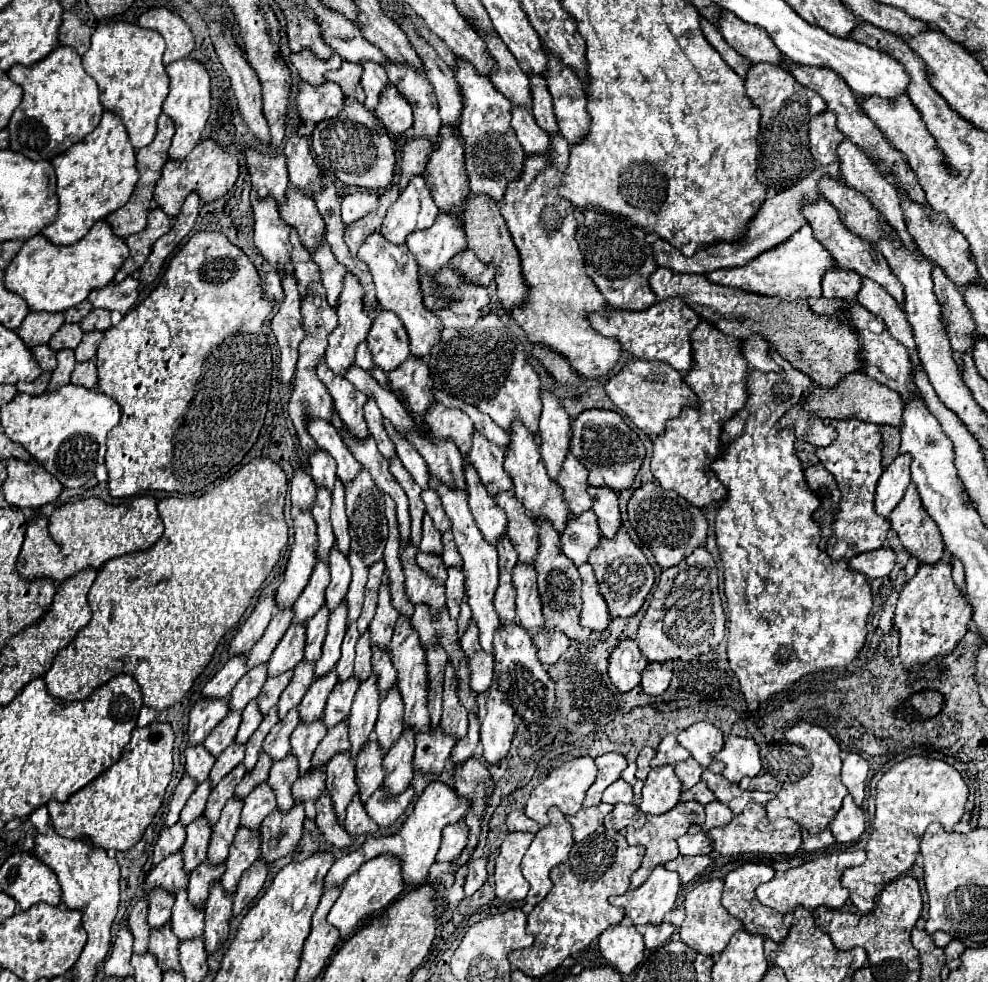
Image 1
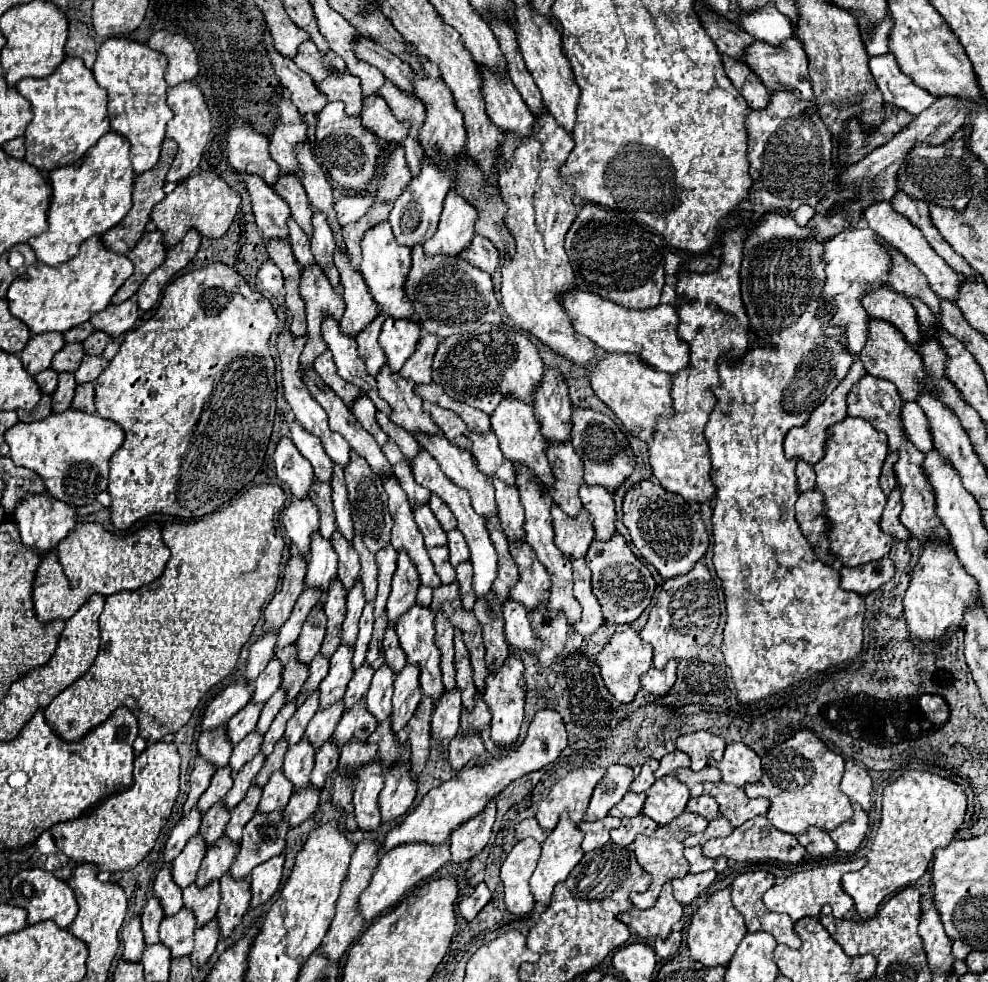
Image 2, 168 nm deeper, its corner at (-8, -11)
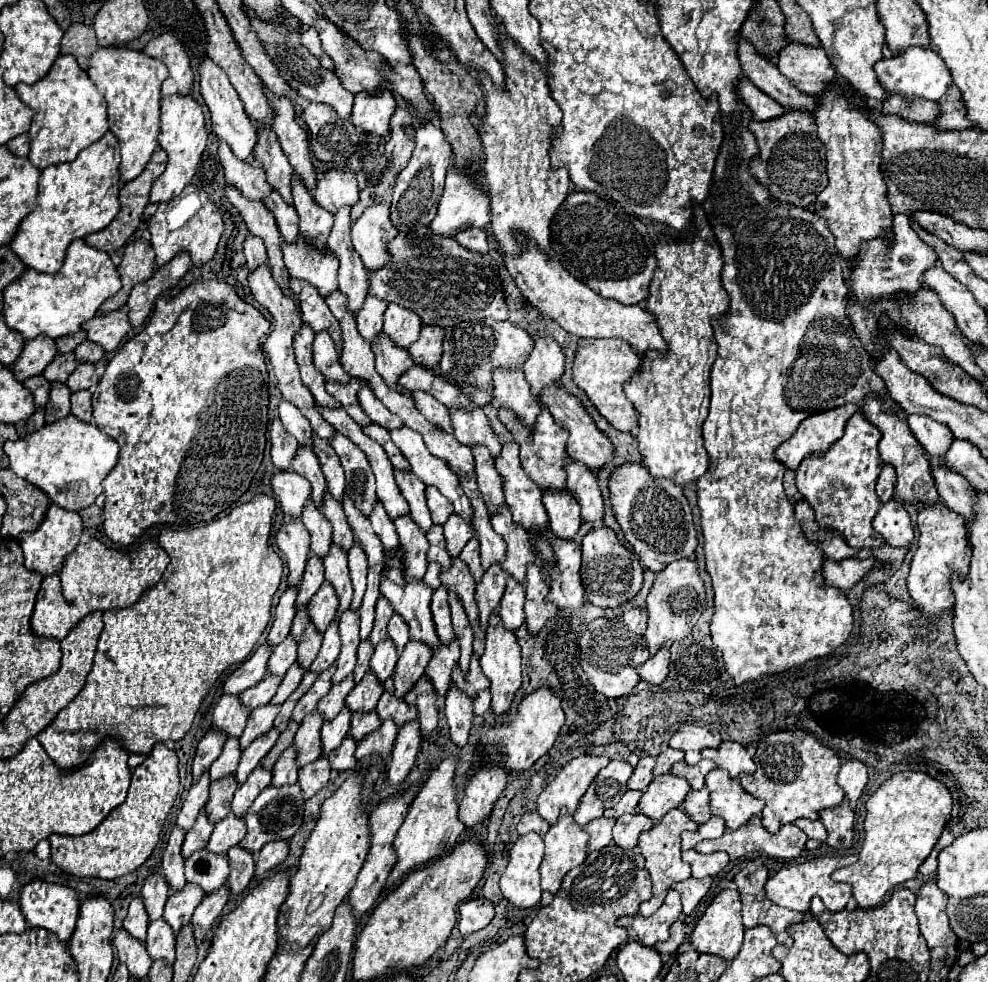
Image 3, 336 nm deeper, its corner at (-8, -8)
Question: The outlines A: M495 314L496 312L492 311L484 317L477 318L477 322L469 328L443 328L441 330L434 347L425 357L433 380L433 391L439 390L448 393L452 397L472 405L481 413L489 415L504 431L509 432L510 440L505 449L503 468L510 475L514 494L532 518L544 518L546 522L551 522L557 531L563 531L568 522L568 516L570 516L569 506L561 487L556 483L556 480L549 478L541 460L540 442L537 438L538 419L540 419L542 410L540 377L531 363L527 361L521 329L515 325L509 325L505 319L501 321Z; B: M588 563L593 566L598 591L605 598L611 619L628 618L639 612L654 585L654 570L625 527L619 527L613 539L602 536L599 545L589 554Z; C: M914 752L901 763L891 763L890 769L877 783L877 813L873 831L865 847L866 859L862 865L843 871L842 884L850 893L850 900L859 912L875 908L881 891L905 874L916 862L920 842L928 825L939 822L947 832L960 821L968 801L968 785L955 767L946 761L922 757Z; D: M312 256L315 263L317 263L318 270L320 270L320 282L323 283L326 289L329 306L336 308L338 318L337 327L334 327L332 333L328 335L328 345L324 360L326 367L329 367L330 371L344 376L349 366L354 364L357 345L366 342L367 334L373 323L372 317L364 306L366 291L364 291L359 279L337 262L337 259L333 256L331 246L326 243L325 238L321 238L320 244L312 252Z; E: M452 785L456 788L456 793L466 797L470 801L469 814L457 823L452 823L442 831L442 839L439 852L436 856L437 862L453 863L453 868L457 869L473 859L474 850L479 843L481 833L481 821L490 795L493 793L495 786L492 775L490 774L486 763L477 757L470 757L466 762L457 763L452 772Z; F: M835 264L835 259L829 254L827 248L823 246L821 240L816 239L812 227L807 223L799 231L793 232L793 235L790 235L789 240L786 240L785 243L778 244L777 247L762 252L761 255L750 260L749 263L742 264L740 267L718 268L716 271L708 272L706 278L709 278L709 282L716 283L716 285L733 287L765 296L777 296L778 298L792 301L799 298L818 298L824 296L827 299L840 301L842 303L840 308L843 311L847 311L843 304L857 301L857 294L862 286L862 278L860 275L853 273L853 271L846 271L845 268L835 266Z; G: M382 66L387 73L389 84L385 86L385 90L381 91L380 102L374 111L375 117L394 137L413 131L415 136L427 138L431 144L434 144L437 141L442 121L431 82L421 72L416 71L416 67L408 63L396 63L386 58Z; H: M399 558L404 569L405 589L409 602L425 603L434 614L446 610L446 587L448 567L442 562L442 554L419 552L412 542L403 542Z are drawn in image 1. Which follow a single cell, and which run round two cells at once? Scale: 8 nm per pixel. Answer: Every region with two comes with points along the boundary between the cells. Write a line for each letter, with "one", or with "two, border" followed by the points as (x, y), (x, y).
A: two, border (509, 432), (509, 426), (518, 419), (536, 437)
B: one
C: one
D: two, border (348, 272), (343, 278), (336, 307)
E: two, border (465, 818), (464, 821), (469, 829), (467, 842), (453, 863)
F: two, border (835, 266), (821, 278), (822, 295)
G: two, border (389, 84), (392, 84), (412, 107), (411, 130)
H: two, border (420, 552), (415, 557), (416, 562), (443, 584)

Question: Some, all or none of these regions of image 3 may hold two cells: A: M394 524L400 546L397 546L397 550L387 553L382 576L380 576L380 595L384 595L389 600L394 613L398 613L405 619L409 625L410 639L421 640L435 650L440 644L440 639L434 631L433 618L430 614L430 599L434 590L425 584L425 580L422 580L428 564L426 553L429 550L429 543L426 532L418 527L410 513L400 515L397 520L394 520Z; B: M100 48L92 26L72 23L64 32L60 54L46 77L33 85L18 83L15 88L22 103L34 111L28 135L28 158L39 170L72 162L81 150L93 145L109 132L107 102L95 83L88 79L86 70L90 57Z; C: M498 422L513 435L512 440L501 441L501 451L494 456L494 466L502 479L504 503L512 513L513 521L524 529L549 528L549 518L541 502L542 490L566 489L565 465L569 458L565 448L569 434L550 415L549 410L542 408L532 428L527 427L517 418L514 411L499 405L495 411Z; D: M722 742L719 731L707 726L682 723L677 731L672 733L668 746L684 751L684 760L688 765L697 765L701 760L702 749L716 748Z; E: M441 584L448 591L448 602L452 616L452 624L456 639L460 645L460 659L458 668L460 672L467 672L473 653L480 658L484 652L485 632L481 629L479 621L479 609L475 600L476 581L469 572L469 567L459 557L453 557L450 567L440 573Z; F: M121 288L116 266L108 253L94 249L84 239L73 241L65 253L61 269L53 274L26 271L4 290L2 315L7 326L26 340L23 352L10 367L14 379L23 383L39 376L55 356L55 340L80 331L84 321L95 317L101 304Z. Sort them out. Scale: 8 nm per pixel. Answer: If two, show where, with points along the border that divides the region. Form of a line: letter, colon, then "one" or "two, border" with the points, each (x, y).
A: two, border (400, 545), (404, 576), (421, 580)
B: two, border (60, 54), (70, 54), (85, 70)
C: two, border (512, 439), (517, 445), (521, 469), (542, 489)
D: one
E: two, border (448, 592), (451, 590), (462, 604), (471, 625), (473, 636), (471, 648), (474, 652)
F: two, border (53, 339), (41, 334), (26, 342)

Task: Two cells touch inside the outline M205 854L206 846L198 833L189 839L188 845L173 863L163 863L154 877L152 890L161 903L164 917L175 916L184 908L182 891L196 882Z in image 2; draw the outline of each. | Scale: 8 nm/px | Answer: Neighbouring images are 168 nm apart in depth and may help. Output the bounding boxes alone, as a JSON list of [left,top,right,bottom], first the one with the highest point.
[[170,833,206,891],[152,863,184,917]]

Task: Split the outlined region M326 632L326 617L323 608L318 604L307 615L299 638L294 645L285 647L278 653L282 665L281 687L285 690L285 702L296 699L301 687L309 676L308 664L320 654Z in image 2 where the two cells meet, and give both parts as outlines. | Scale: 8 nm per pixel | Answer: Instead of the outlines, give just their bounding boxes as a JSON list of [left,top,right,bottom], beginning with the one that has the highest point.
[[294,604,326,665],[276,645,309,703]]

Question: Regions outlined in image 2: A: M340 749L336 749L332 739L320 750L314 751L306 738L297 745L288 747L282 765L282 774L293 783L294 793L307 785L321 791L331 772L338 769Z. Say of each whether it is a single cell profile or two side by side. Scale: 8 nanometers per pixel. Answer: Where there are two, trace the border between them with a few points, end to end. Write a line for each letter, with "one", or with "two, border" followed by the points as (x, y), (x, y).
A: two, border (316, 751), (309, 775), (310, 784)

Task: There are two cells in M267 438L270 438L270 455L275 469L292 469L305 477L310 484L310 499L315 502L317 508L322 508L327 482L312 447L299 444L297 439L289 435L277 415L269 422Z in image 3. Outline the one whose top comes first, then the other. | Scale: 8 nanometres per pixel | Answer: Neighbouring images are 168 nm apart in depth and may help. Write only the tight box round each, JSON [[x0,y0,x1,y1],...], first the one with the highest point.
[[267,415,299,471],[290,444,327,508]]

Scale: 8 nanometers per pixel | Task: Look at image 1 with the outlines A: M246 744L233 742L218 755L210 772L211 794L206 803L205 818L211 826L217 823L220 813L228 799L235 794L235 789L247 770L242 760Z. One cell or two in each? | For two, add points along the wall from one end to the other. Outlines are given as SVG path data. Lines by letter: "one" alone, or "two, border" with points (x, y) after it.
A: two, border (242, 762), (239, 762), (212, 788)

